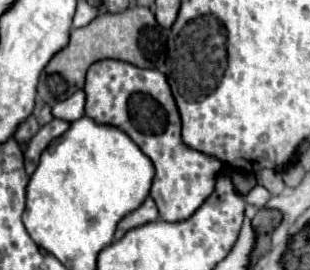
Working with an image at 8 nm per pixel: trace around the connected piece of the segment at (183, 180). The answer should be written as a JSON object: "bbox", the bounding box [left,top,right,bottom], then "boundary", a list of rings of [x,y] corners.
{"bbox":[85,59,223,221],"boundary":[[[103,59],[91,65],[85,83],[85,115],[99,125],[113,125],[127,133],[153,161],[155,177],[151,199],[163,221],[191,217],[215,189],[215,175],[223,167],[219,159],[193,151],[181,143],[181,119],[169,83],[157,69],[139,69],[117,59]]]}

